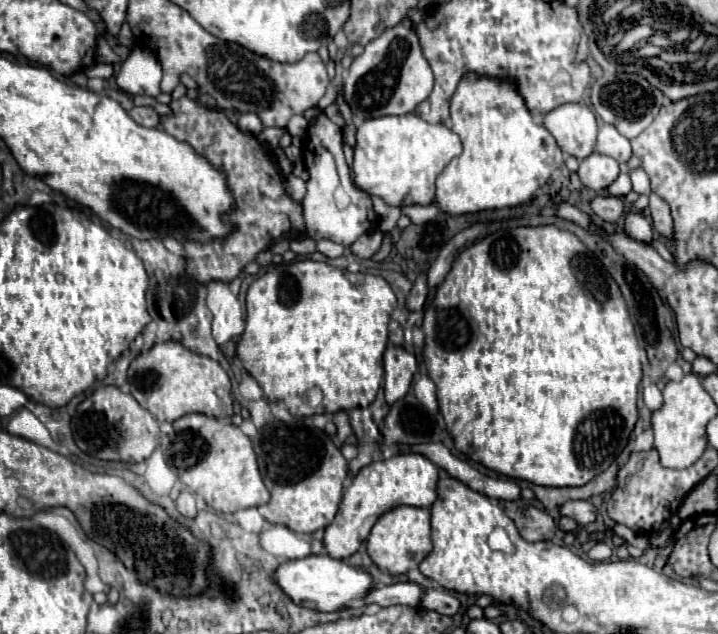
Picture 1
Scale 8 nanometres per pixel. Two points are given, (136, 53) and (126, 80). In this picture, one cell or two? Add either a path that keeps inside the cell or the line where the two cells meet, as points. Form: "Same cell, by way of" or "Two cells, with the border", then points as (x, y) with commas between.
Same cell, by way of (132, 67)

